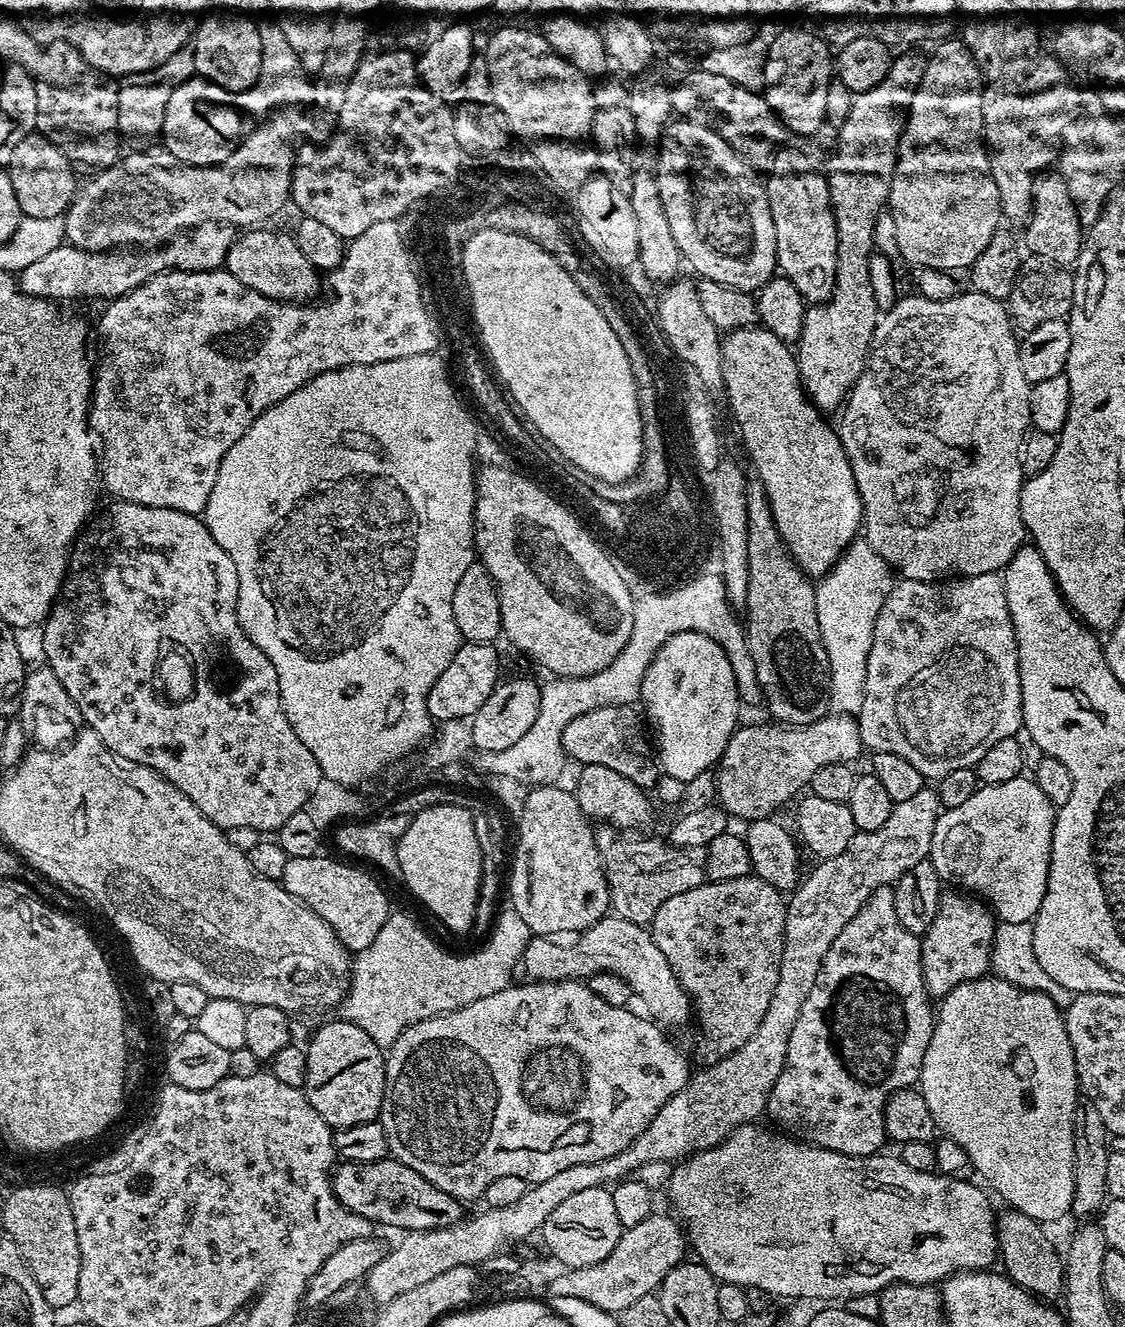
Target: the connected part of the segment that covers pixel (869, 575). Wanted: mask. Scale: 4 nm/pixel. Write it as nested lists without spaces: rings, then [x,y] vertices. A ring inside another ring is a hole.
[[[857,538],[848,545],[832,571],[816,584],[816,609],[822,642],[828,651],[832,671],[831,707],[840,714],[859,713],[866,682],[866,658],[874,638],[878,610],[892,589],[894,573],[868,541]]]

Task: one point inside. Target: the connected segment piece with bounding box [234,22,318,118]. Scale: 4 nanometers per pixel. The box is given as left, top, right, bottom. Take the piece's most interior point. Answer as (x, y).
(283, 80)

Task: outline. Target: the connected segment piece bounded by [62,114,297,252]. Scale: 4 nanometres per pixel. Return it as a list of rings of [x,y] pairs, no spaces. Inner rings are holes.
[[[284,114],[273,115],[264,126],[249,131],[240,145],[226,158],[226,162],[199,168],[183,164],[174,154],[157,152],[132,152],[121,155],[116,163],[97,171],[88,185],[76,193],[72,205],[62,219],[64,239],[69,244],[91,252],[128,250],[135,246],[151,250],[163,246],[181,230],[191,230],[203,224],[227,224],[240,230],[263,225],[264,220],[276,216],[289,203],[292,194],[292,165],[297,149],[292,148],[292,128]]]

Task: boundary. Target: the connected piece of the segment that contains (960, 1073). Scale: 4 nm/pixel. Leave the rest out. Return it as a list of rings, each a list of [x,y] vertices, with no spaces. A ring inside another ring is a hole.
[[[995,974],[954,986],[954,990],[947,992],[939,1001],[938,1015],[932,1026],[930,1046],[926,1046],[926,1058],[922,1058],[918,1090],[922,1098],[926,1098],[926,1106],[930,1106],[930,1114],[934,1114],[934,1122],[938,1125],[939,1131],[947,1139],[958,1142],[958,1146],[962,1146],[962,1150],[970,1154],[975,1175],[977,1177],[980,1175],[979,1179],[993,1193],[996,1191],[1008,1203],[1005,1205],[1009,1209],[1041,1222],[1060,1220],[1064,1215],[1067,1217],[1071,1213],[1074,1198],[1074,1126],[1072,1123],[1078,1103],[1078,1085],[1074,1066],[1074,1046],[1070,1046],[1070,1034],[1066,1030],[1064,1012],[1049,996],[1014,986]]]

